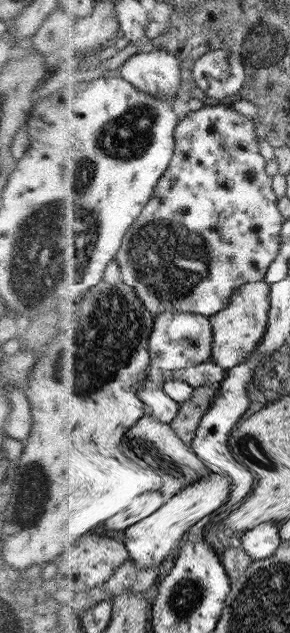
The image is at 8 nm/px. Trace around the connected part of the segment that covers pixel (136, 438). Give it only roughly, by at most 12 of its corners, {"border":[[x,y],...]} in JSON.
{"border":[[150,412],[124,437],[164,477],[171,499],[211,469]]}

